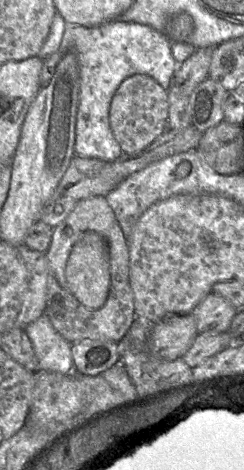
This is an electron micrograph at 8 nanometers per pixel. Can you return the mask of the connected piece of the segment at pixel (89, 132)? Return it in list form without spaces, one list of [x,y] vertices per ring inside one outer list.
[[[111,21],[86,27],[66,23],[59,52],[65,51],[73,51],[77,55],[80,73],[74,156],[106,162],[116,160],[123,151],[110,126],[112,98],[120,84],[136,74],[152,77],[168,91],[177,70],[172,42],[164,33],[135,22]]]

